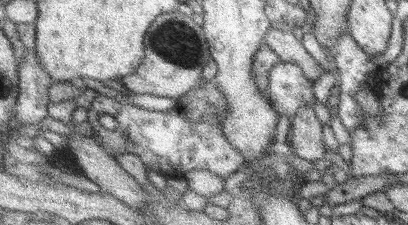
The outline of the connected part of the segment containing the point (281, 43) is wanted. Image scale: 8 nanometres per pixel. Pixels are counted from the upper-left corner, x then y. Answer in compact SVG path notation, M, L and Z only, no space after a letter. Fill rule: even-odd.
M272 27L264 37L264 43L276 51L282 61L302 67L305 75L311 81L317 79L324 72L319 63L307 53L301 40L298 41L291 31L281 31Z

